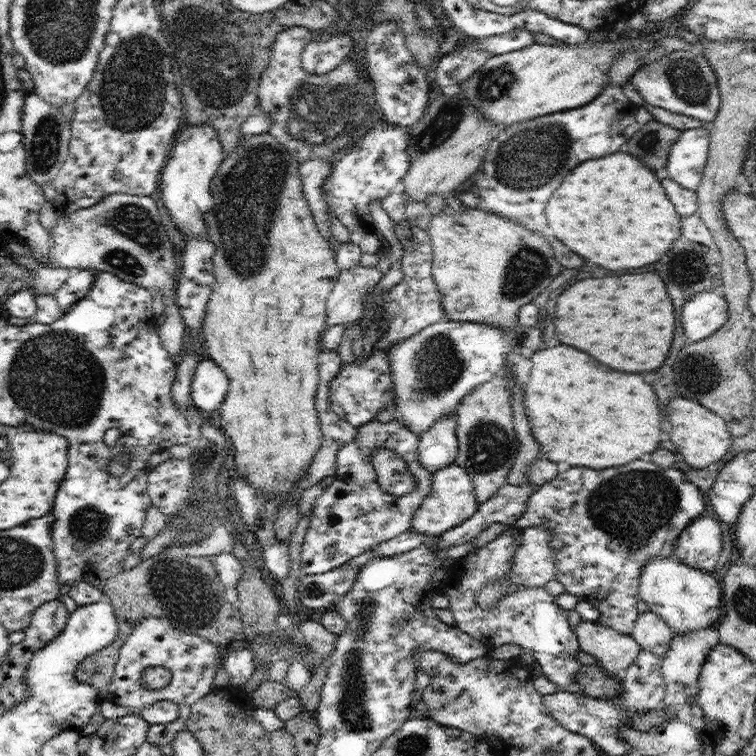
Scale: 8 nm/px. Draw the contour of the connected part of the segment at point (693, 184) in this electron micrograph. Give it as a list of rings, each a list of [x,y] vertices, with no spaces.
[[[708,126],[683,130],[668,153],[668,178],[695,191],[700,186],[710,144]]]

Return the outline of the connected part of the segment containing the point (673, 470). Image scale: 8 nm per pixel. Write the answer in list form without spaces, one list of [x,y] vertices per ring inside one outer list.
[[[636,460],[636,462],[630,462],[626,466],[616,466],[616,468],[606,468],[606,470],[592,470],[592,468],[584,468],[584,466],[574,466],[570,470],[566,470],[566,468],[564,470],[561,469],[556,477],[542,486],[538,486],[530,494],[527,510],[520,516],[520,520],[516,522],[514,528],[521,530],[522,528],[531,528],[532,526],[542,526],[545,524],[552,532],[552,549],[556,551],[556,576],[554,578],[562,582],[564,592],[576,595],[578,601],[594,604],[596,609],[600,611],[600,616],[596,620],[600,625],[610,626],[622,634],[630,635],[634,630],[636,619],[640,615],[636,608],[636,603],[640,599],[639,584],[642,566],[646,565],[648,559],[652,559],[652,557],[672,555],[672,550],[674,550],[673,540],[678,540],[679,535],[684,531],[684,527],[696,519],[698,515],[705,514],[704,502],[704,495],[698,486],[690,482],[684,472],[675,466],[666,469],[658,466],[658,464],[654,464],[654,462],[644,462],[644,460]]]

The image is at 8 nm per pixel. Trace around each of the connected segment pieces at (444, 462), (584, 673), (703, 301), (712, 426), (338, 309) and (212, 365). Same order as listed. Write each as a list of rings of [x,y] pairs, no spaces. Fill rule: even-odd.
[[[457,413],[444,415],[419,434],[418,461],[422,468],[436,472],[455,462],[459,444],[456,434]]]
[[[583,664],[576,671],[576,682],[582,686],[582,690],[586,695],[592,698],[608,699],[618,695],[618,691],[622,691],[620,683],[622,680],[616,676],[608,676],[604,670],[599,668],[599,665]]]
[[[720,289],[694,294],[684,304],[684,332],[690,342],[700,342],[717,332],[728,319],[728,307]]]
[[[674,398],[668,406],[670,422],[672,422],[672,442],[683,455],[685,462],[692,468],[706,468],[716,463],[728,452],[732,446],[733,438],[728,423],[724,418],[714,414],[705,406],[690,398]]]
[[[356,266],[341,272],[333,292],[328,296],[326,331],[336,324],[350,325],[362,317],[362,296],[376,287],[383,274],[375,268]]]
[[[210,357],[196,365],[191,383],[191,400],[204,415],[217,414],[228,391],[228,377]]]

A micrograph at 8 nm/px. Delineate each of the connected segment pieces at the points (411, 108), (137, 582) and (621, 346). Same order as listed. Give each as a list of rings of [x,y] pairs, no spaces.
[[[382,22],[370,30],[366,40],[366,70],[376,88],[376,100],[380,114],[392,124],[411,128],[424,116],[434,92],[434,84],[418,67],[416,57],[405,46],[404,34],[398,30],[396,22]]]
[[[164,550],[146,557],[132,569],[122,569],[118,575],[106,579],[105,582],[103,594],[112,605],[118,622],[118,634],[108,648],[89,654],[76,667],[78,681],[83,684],[92,683],[100,697],[108,699],[108,685],[112,681],[120,647],[132,633],[132,627],[142,617],[155,616],[166,619],[172,623],[172,626],[182,631],[186,630],[188,633],[200,635],[216,643],[220,655],[218,660],[220,667],[230,651],[249,644],[239,610],[224,597],[226,594],[224,585],[219,579],[218,571],[214,568],[212,558],[206,556],[194,558],[194,555],[178,557]]]
[[[652,272],[588,278],[564,290],[556,306],[556,336],[562,344],[580,348],[600,362],[626,370],[658,370],[674,338],[674,306],[666,284]]]

